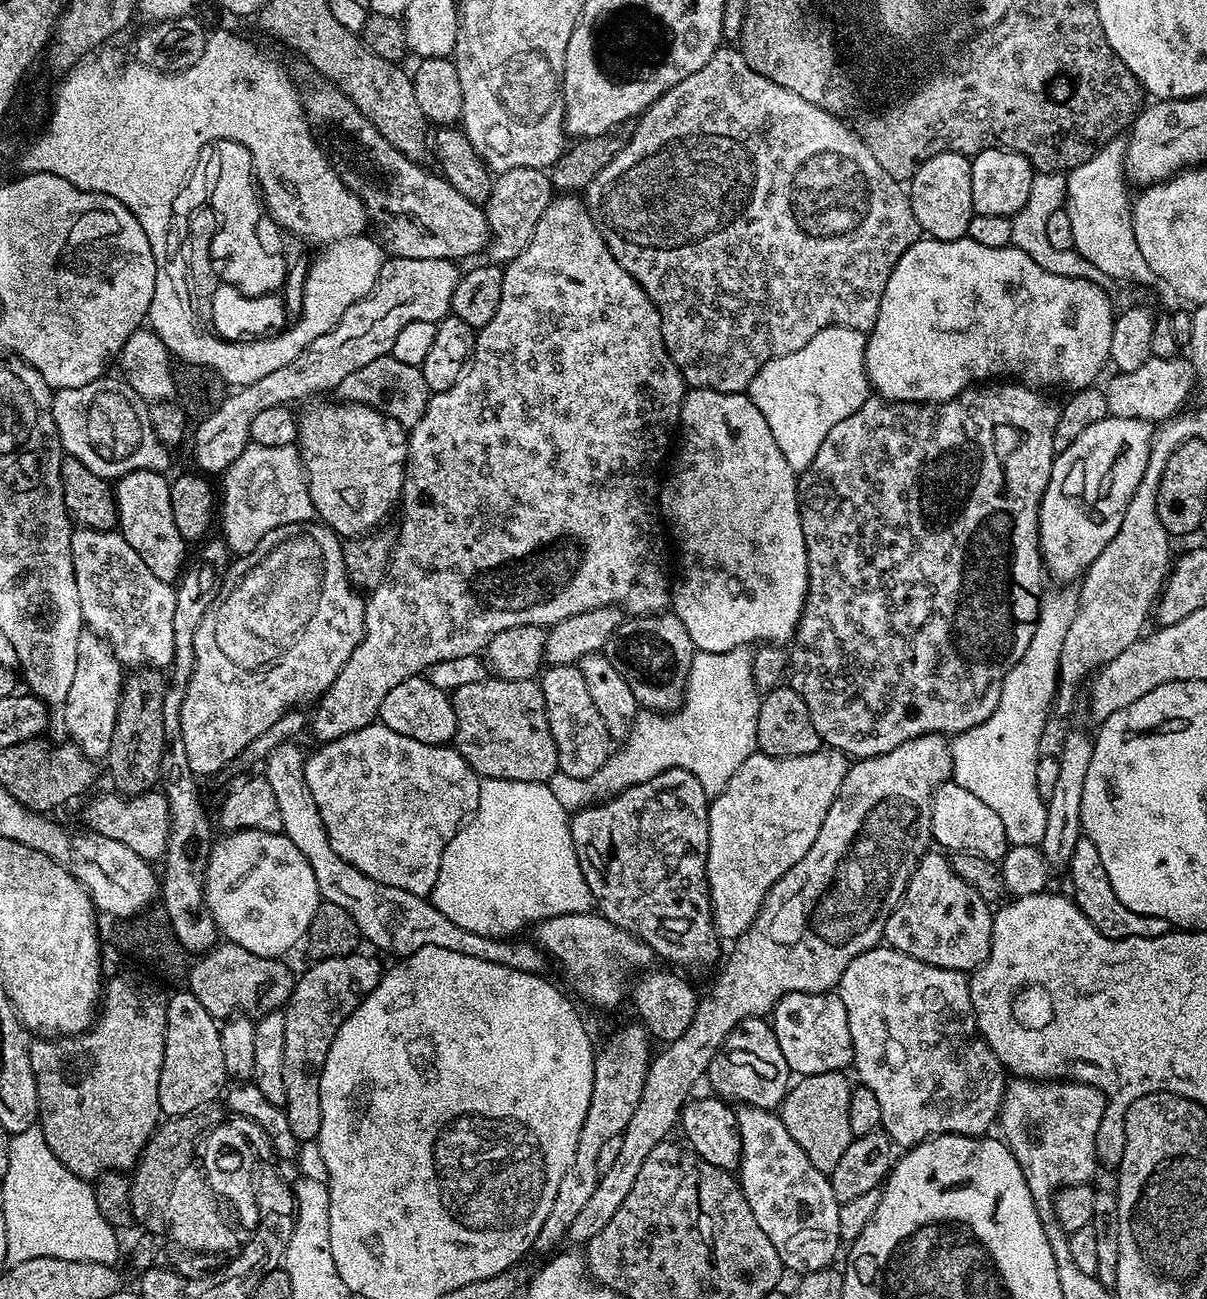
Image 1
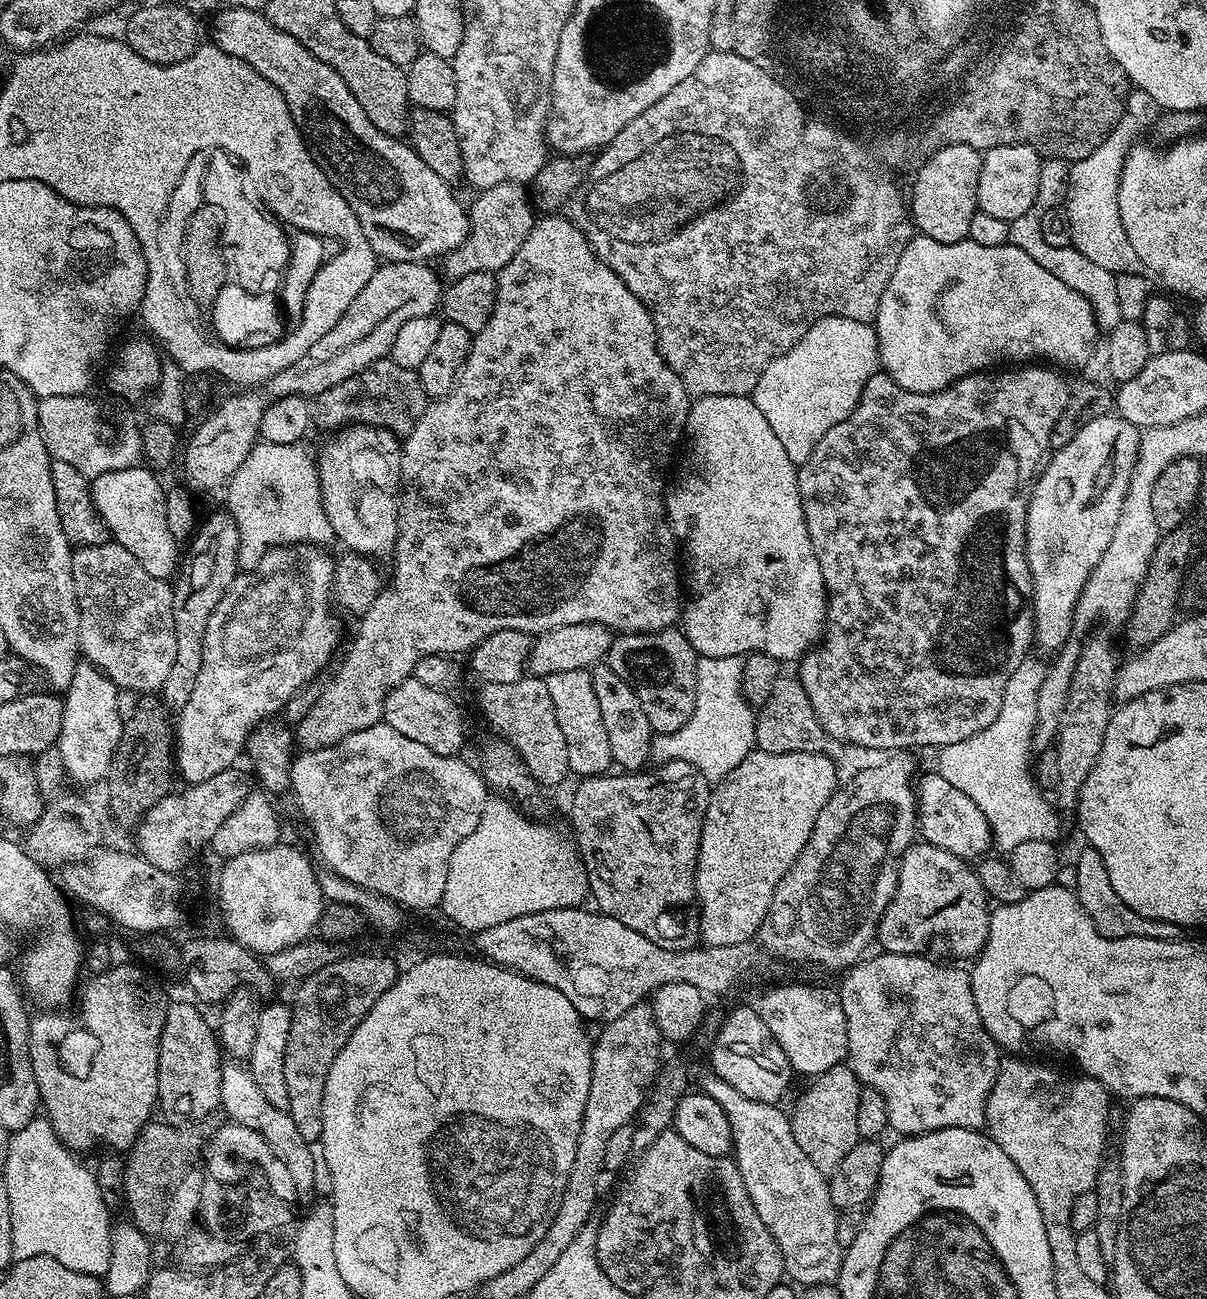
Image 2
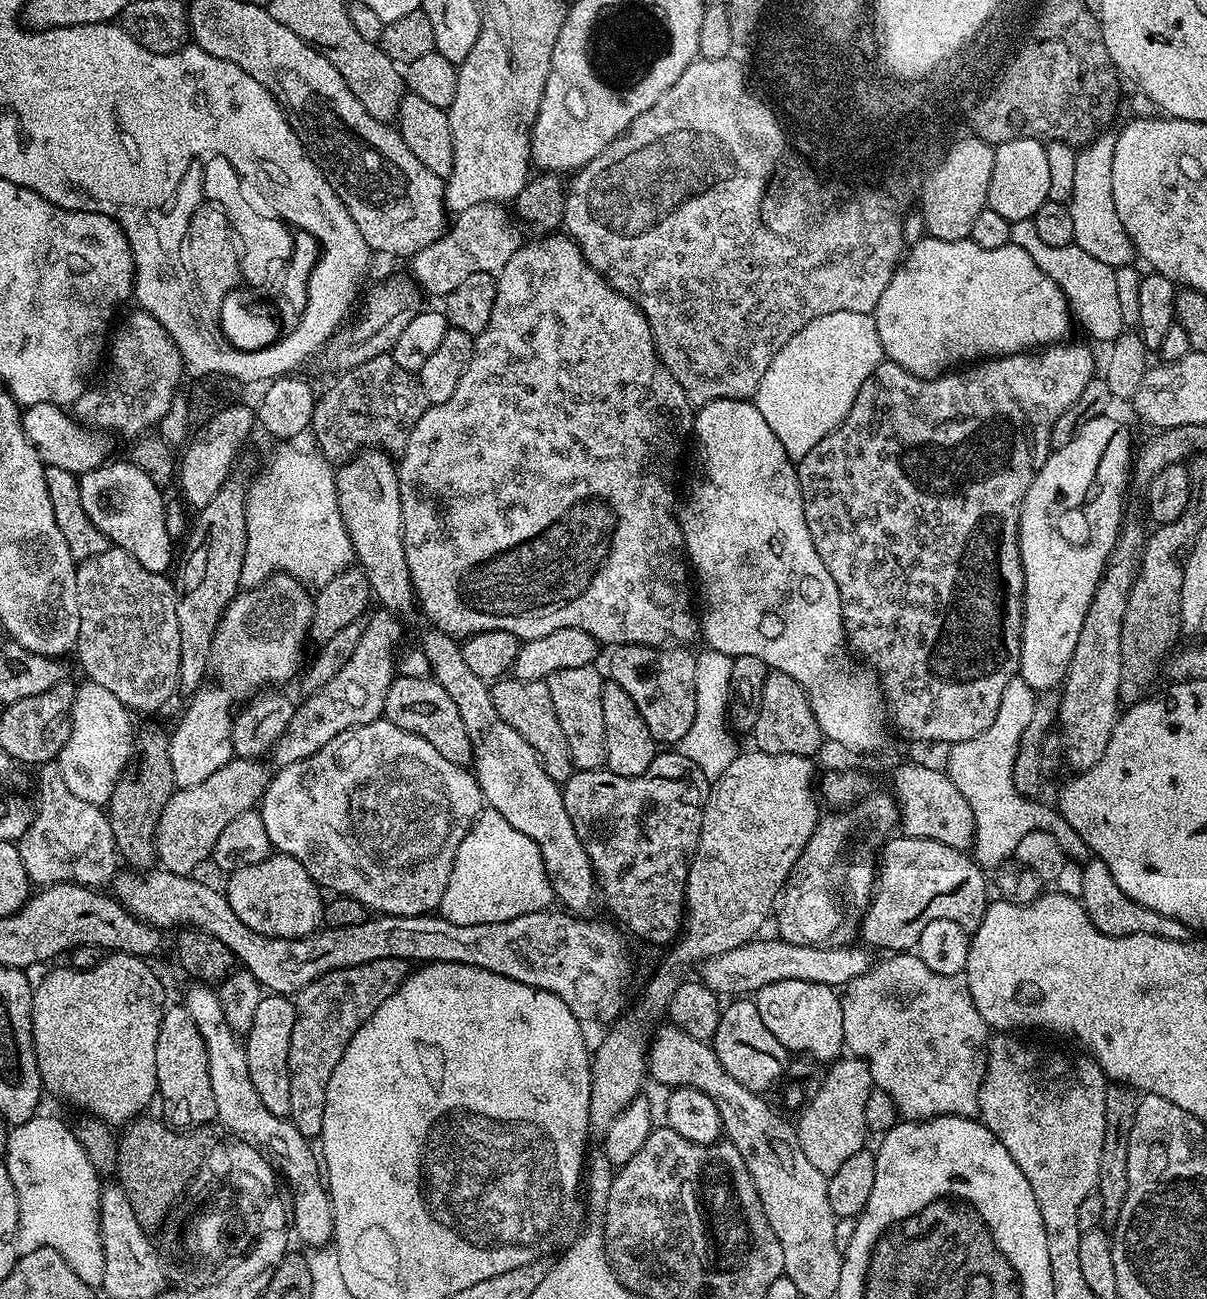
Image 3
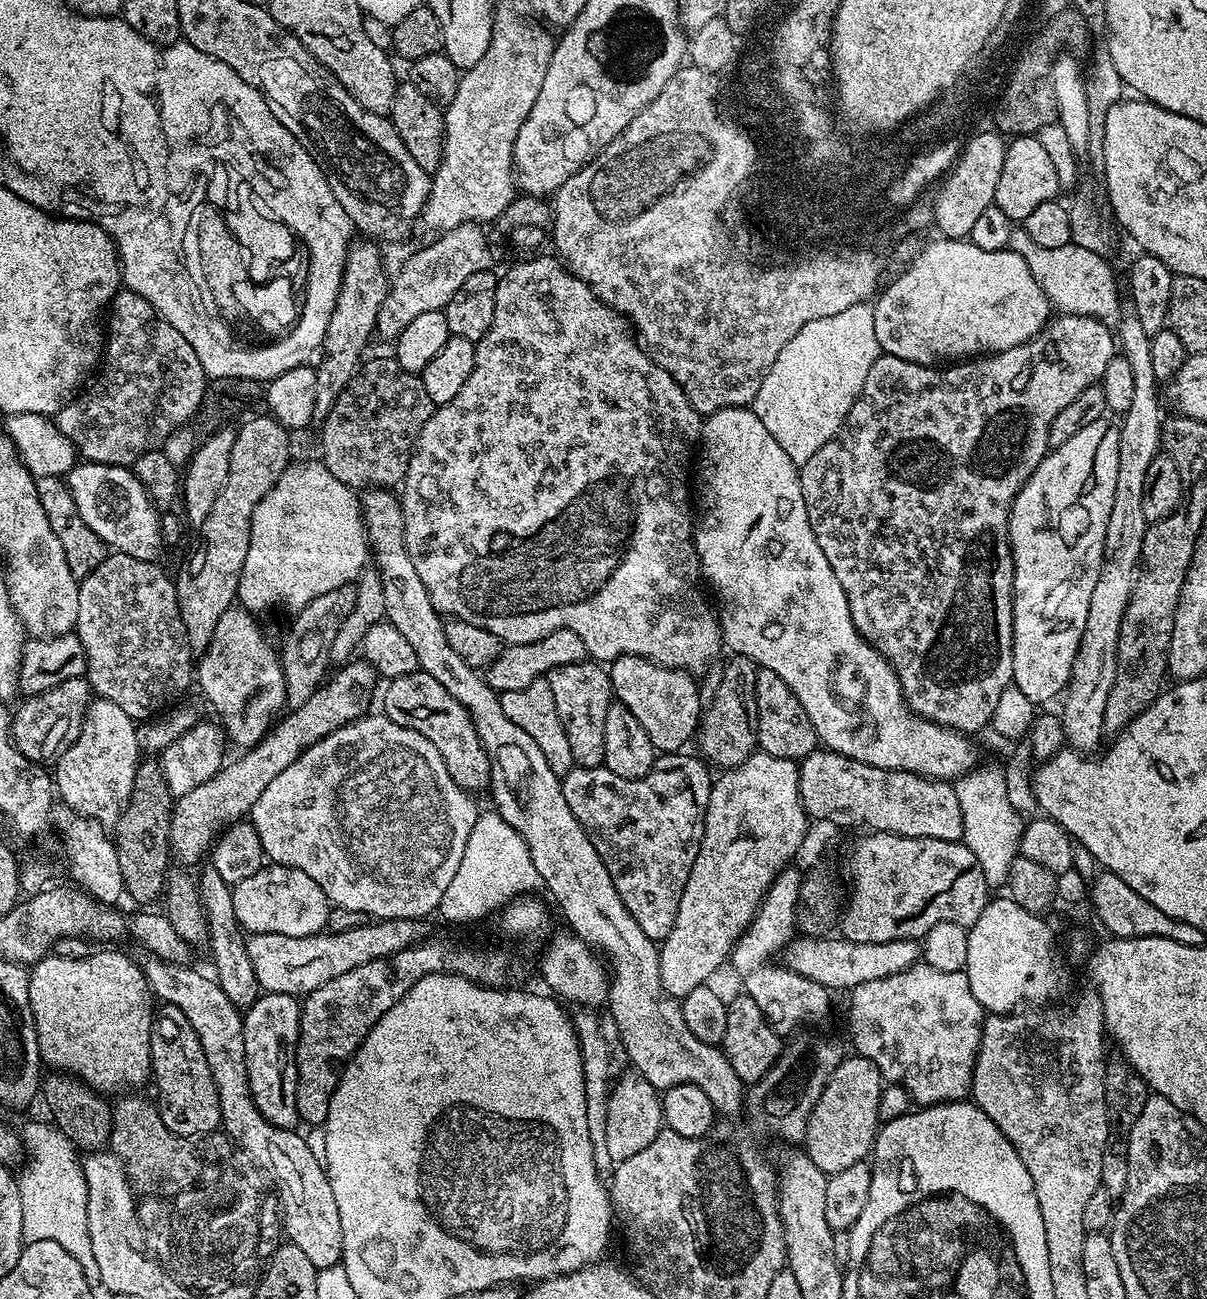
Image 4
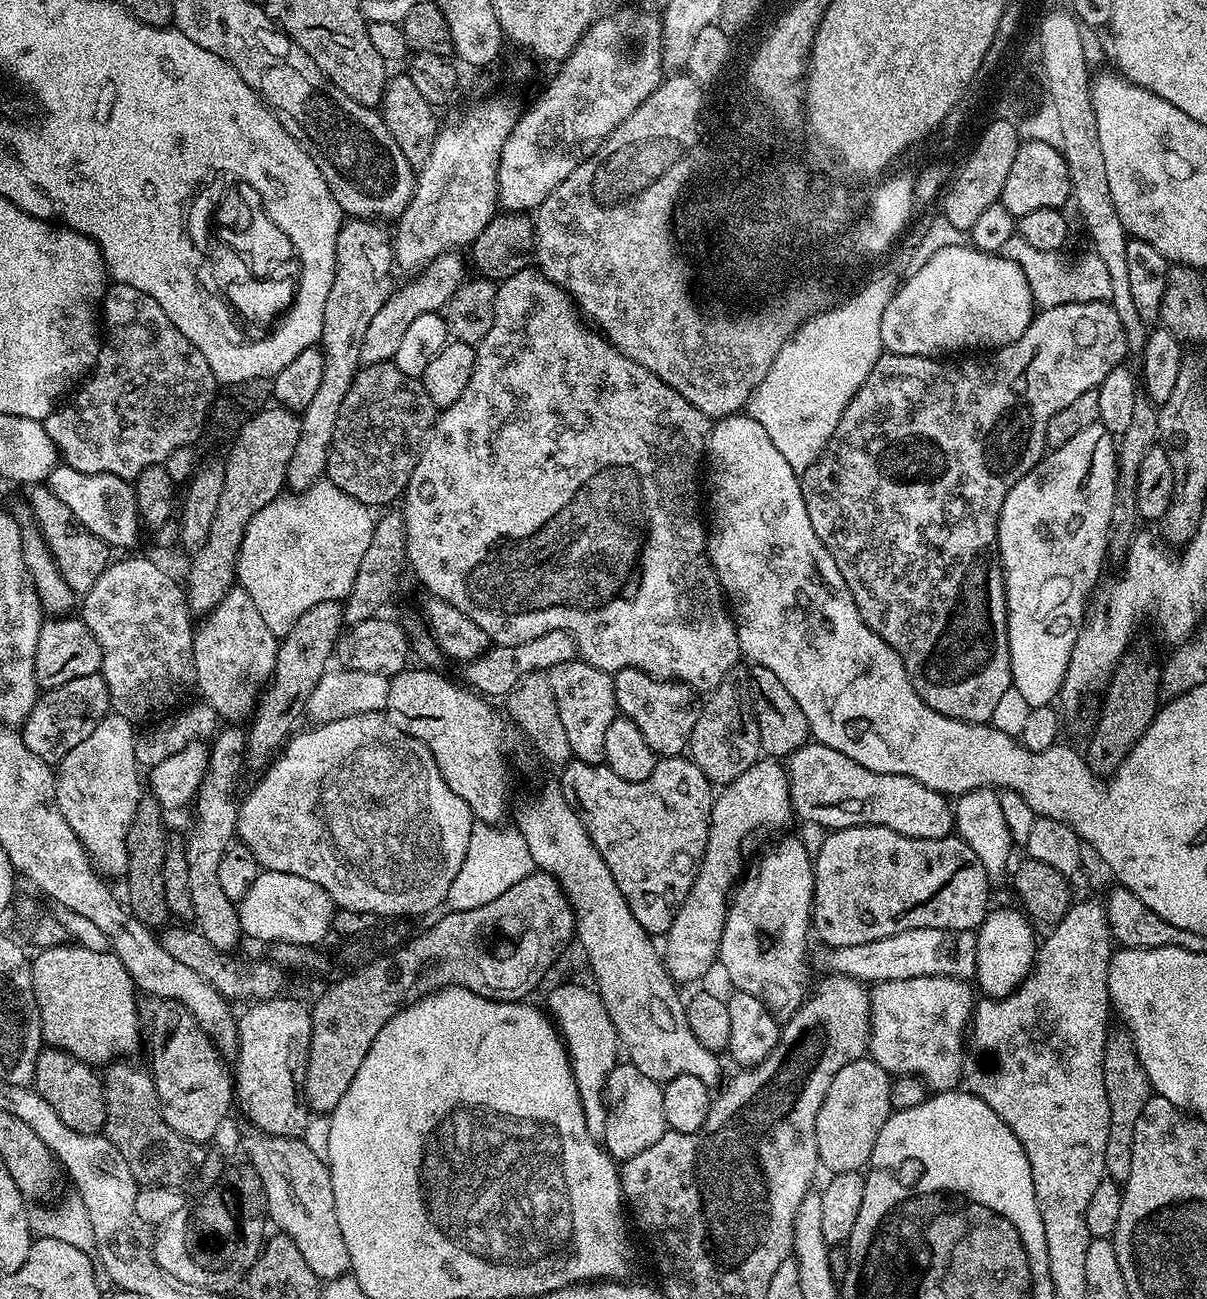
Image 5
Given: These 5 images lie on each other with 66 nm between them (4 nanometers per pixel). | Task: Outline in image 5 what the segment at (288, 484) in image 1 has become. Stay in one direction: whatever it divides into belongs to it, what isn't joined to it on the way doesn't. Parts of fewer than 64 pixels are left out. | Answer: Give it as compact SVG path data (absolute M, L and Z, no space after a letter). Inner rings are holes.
M326 478L304 492L282 494L262 510L264 524L256 520L250 525L268 544L256 544L256 572L252 572L256 588L246 592L268 628L280 634L319 602L343 601L348 596L376 520L367 504L351 498Z

